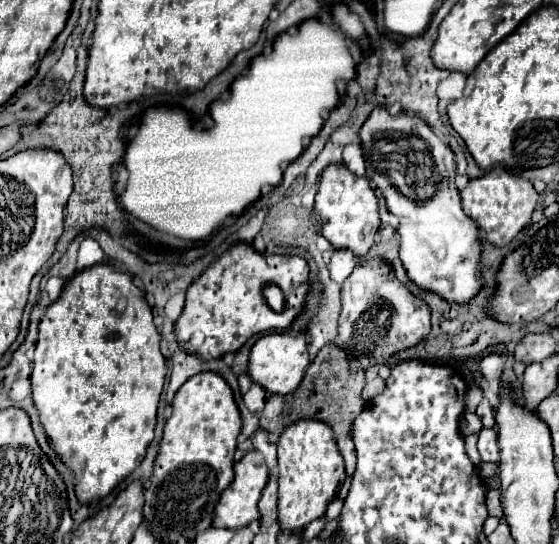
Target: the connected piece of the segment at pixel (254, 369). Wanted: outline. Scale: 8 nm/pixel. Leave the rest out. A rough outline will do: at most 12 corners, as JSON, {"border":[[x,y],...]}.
{"border":[[304,331],[260,337],[248,375],[292,393],[310,365]]}

